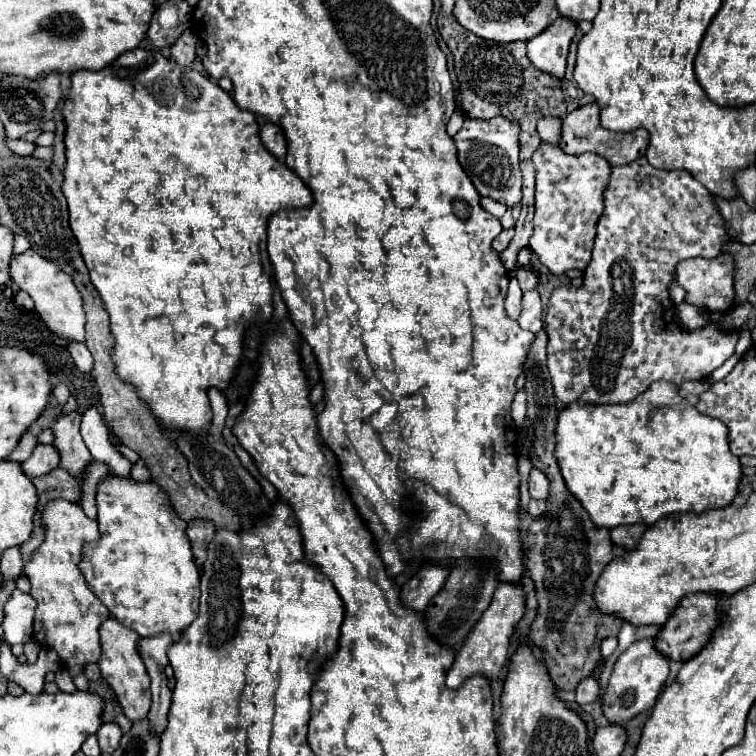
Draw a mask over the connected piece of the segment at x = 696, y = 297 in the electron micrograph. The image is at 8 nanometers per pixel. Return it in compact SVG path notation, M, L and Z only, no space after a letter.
M720 254L720 258L692 258L676 266L676 280L686 290L686 302L708 310L728 310L734 304L734 258Z

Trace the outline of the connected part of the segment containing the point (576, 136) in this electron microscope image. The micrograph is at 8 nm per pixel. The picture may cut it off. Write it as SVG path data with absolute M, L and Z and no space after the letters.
M586 104L574 112L570 112L564 118L562 124L562 142L560 146L564 148L564 152L568 154L584 154L584 152L596 152L600 156L604 156L612 166L622 166L628 164L632 160L636 160L638 156L644 156L646 148L650 142L650 134L644 128L638 128L634 132L610 132L606 128L600 126L600 108L594 104Z

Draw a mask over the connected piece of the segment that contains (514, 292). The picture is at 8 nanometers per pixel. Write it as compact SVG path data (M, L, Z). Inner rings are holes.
M510 278L510 288L508 288L508 296L506 296L506 312L512 320L518 320L520 310L522 310L522 290L516 282L516 278Z

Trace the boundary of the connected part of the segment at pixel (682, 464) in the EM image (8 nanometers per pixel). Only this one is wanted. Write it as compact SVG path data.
M654 382L644 394L640 394L634 402L630 404L610 404L610 406L590 406L590 404L580 404L574 402L566 410L560 412L558 416L558 426L556 426L556 458L562 470L562 476L566 480L566 486L570 492L582 502L586 512L590 514L592 522L602 528L614 528L620 524L654 524L660 518L666 518L670 514L680 514L680 512L704 512L710 508L722 508L730 506L738 494L738 484L742 478L742 466L738 456L734 456L728 448L728 428L724 422L700 414L692 404L688 404L686 398L678 396L678 388L672 386L670 382Z

